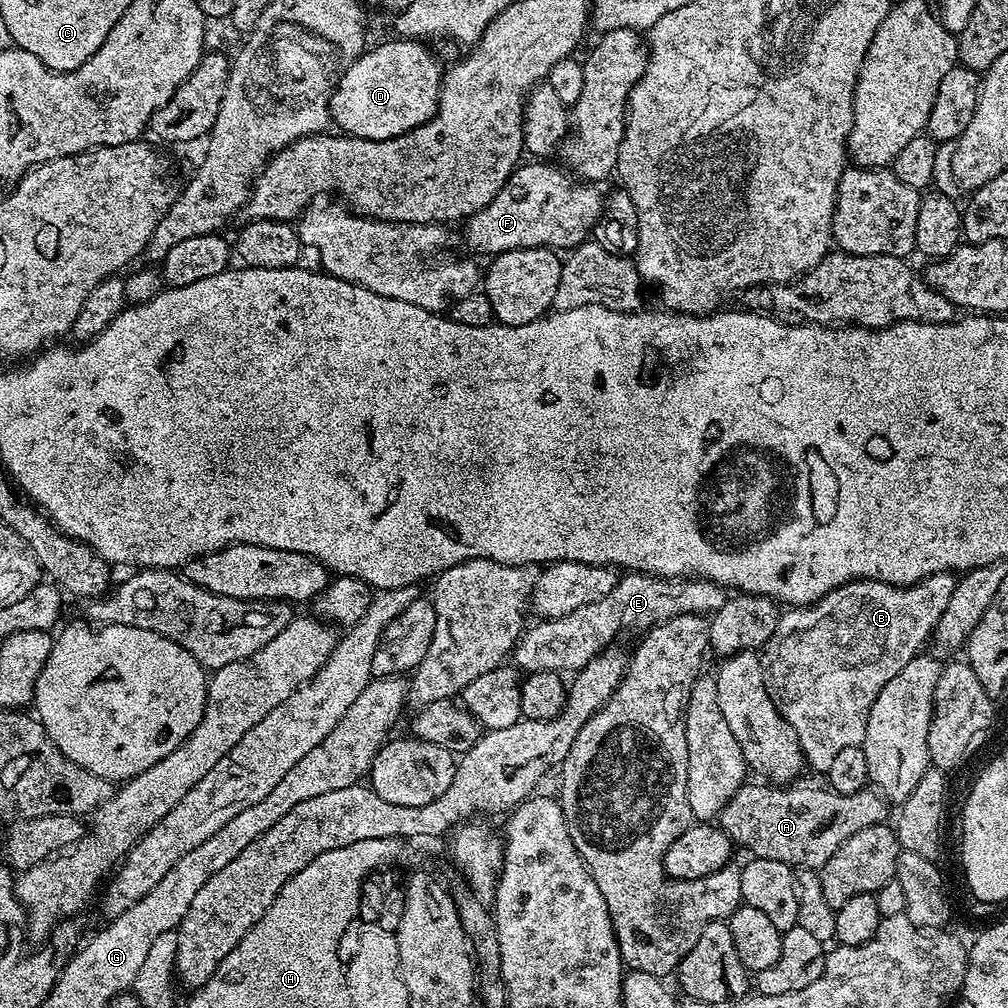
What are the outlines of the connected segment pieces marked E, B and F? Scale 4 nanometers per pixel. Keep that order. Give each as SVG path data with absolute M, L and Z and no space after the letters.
M625 573L621 575L609 594L596 602L580 606L556 620L541 619L527 629L517 640L514 649L514 661L517 669L530 672L558 672L576 674L582 666L594 657L607 651L616 636L630 630L635 634L643 634L653 626L669 621L670 618L681 617L682 614L709 615L717 612L725 605L728 594L725 589L715 589L715 594L703 597L697 594L693 581L680 578L661 578L647 573Z
M939 572L927 576L917 584L884 584L881 580L851 580L848 584L830 590L815 604L792 606L776 621L774 634L762 649L766 665L768 693L776 703L784 720L794 726L807 767L827 773L830 762L841 750L861 746L866 738L866 718L874 698L910 662L921 655L923 646L936 631L942 610L950 603L957 577L953 573Z
M552 162L521 163L508 175L508 183L498 190L498 194L485 208L478 210L473 216L463 221L464 244L477 257L495 258L502 252L515 253L516 248L564 248L571 250L583 244L593 235L600 223L600 215L604 212L605 193L599 192L597 185L585 182L575 175L569 174L563 167Z

